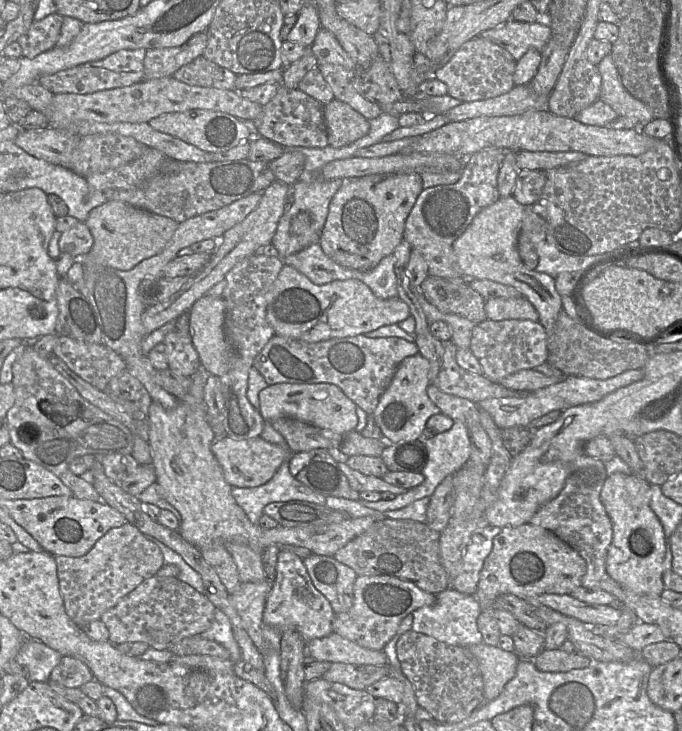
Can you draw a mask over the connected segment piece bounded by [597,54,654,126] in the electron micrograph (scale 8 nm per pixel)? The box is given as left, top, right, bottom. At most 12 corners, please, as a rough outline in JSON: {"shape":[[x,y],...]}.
{"shape":[[611,54],[597,67],[600,100],[639,126],[650,108],[623,86]]}

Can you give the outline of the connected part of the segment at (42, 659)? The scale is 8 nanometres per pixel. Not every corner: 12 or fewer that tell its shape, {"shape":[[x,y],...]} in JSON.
{"shape":[[26,638],[14,660],[29,681],[48,682],[62,657]]}

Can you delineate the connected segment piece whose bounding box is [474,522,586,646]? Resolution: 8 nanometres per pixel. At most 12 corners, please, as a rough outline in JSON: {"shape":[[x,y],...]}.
{"shape":[[533,523],[493,539],[474,594],[483,642],[503,594],[535,601],[582,586],[586,561]]}

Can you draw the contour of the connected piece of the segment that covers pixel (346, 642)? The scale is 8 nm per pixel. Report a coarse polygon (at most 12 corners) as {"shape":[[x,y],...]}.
{"shape":[[332,632],[306,643],[320,661],[385,665],[383,650],[364,648]]}

